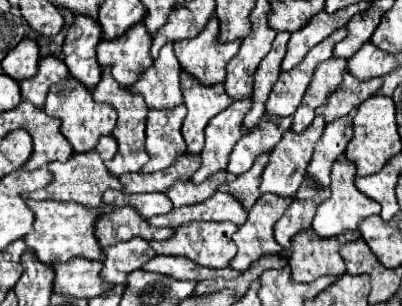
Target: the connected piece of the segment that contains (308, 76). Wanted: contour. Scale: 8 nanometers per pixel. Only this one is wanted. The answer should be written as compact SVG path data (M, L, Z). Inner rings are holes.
M340 27L338 31L334 31L334 35L326 37L322 43L318 43L318 47L312 47L308 51L308 55L302 59L302 63L298 63L294 69L282 73L270 91L270 97L266 101L266 113L280 115L280 117L294 115L294 111L302 103L306 87L312 81L314 69L318 67L318 63L332 57L334 45L340 43L344 37L346 37L346 27Z

